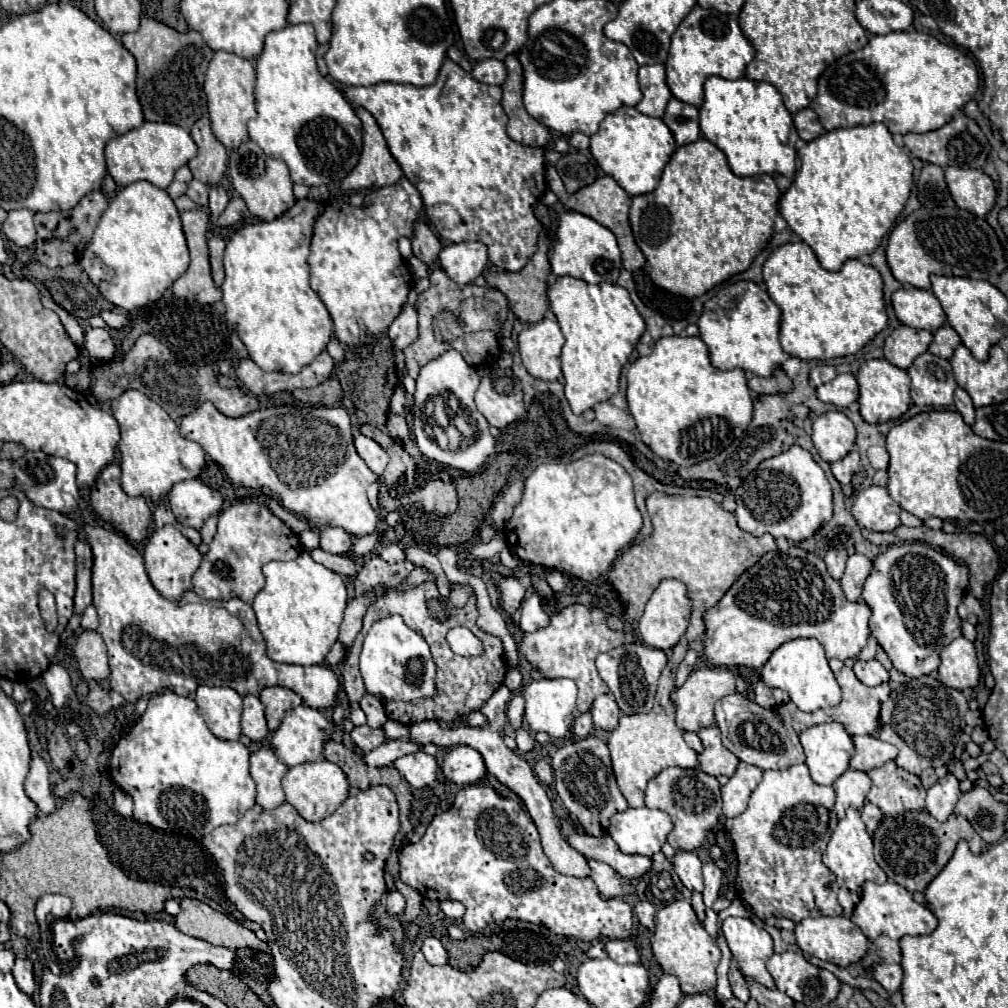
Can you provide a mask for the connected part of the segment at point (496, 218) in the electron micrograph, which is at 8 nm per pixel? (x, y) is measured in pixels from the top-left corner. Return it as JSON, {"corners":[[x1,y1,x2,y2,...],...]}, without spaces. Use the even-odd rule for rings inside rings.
{"corners":[[446,59,436,83,432,85,414,87,400,83,376,83,370,87,348,87,346,99,374,115,386,137,390,153,400,163,404,177,418,187,426,213,442,239,452,243,482,241,496,267,506,271,520,271,526,267,528,259,538,249,538,237,542,231,542,225,534,215,534,205,548,189,544,149,520,145,506,135,508,117,500,105,502,89,498,85,474,81,468,71,452,59]]}

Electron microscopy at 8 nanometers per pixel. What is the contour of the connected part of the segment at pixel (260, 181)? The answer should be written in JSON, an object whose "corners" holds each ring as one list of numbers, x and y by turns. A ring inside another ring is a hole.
{"corners":[[246,141,244,145,232,151,228,173,230,173,234,189,242,195,248,211,254,217,260,217,264,221,274,221,276,217,284,215,296,203,286,163,282,159,268,157,254,141]]}

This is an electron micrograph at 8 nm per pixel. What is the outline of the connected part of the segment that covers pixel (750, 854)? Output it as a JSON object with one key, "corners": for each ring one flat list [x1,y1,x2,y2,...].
{"corners":[[804,763,792,765,784,771,764,771,764,779,754,789,748,809,734,817,724,819,722,829,730,835,734,851,738,857,738,877,736,889,740,897,752,907,754,915,760,919,786,917,800,923,806,917,822,915,842,915,842,907,836,899,836,877,822,863,822,853,830,841,830,821,836,827,838,819,834,813,834,789,818,785,810,779,808,767]]}

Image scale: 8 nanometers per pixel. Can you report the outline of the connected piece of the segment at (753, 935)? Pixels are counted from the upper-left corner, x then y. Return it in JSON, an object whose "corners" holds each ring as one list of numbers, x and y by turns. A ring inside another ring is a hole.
{"corners":[[728,917,722,923,722,931,740,971,760,985,774,989,774,979,766,969,766,961,774,953,772,937,768,931,744,917]]}

